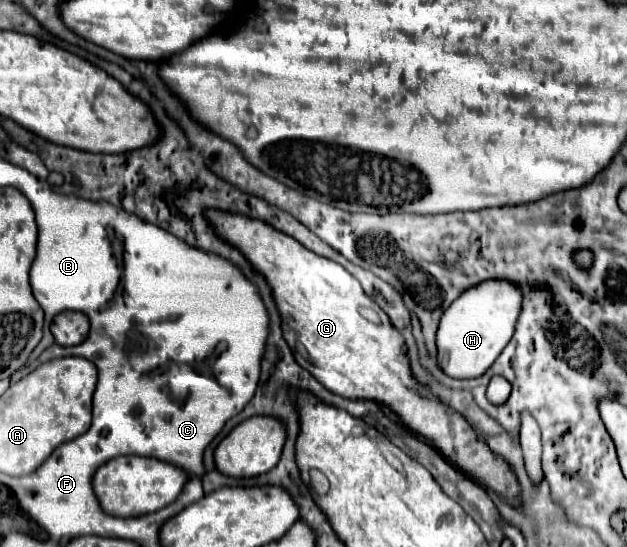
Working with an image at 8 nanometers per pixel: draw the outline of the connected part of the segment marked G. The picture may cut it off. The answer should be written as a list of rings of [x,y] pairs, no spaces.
[[[209,208],[205,212],[205,216],[207,216],[207,222],[213,226],[215,234],[219,238],[223,238],[223,242],[231,244],[233,248],[237,246],[239,252],[249,260],[249,264],[259,274],[265,276],[265,280],[273,292],[279,316],[281,316],[281,328],[285,334],[285,342],[289,344],[299,366],[309,370],[325,388],[329,388],[335,394],[341,394],[345,398],[369,398],[375,402],[383,402],[395,414],[399,414],[399,418],[411,430],[423,434],[435,446],[439,446],[441,452],[445,456],[449,456],[459,468],[473,472],[473,476],[477,476],[481,482],[491,486],[501,496],[509,498],[509,502],[515,502],[515,498],[519,494],[519,484],[517,484],[515,476],[511,474],[509,466],[477,438],[477,434],[473,432],[473,428],[469,426],[469,422],[465,418],[461,418],[459,414],[449,410],[445,404],[437,402],[427,390],[423,390],[413,380],[411,370],[409,370],[409,362],[407,362],[407,354],[405,354],[403,336],[391,326],[387,314],[373,302],[373,298],[369,298],[363,292],[359,282],[341,264],[327,260],[311,250],[305,250],[305,246],[301,242],[295,242],[295,238],[291,238],[289,234],[283,234],[283,232],[275,230],[271,224],[261,222],[257,218],[249,218],[245,214],[223,212],[217,208]]]

